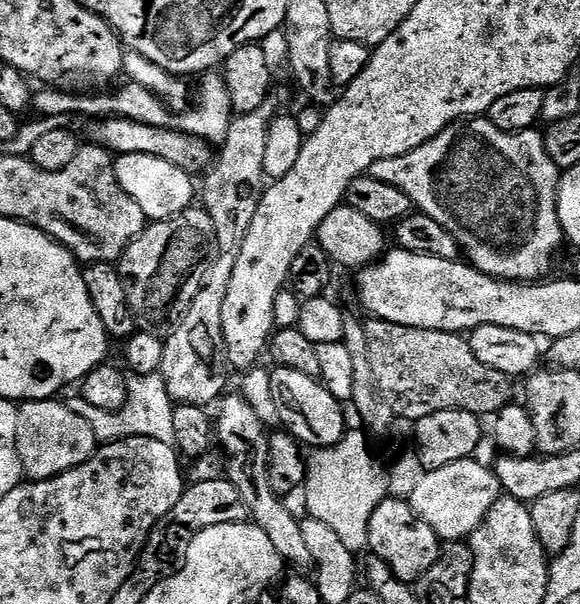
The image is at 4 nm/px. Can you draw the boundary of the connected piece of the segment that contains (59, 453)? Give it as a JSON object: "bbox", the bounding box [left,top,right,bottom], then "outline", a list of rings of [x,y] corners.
{"bbox":[16,399,99,482],"outline":[[[58,399],[25,400],[18,409],[16,448],[25,476],[36,482],[52,479],[62,472],[84,464],[96,453],[99,439],[87,416],[74,411]]]}

